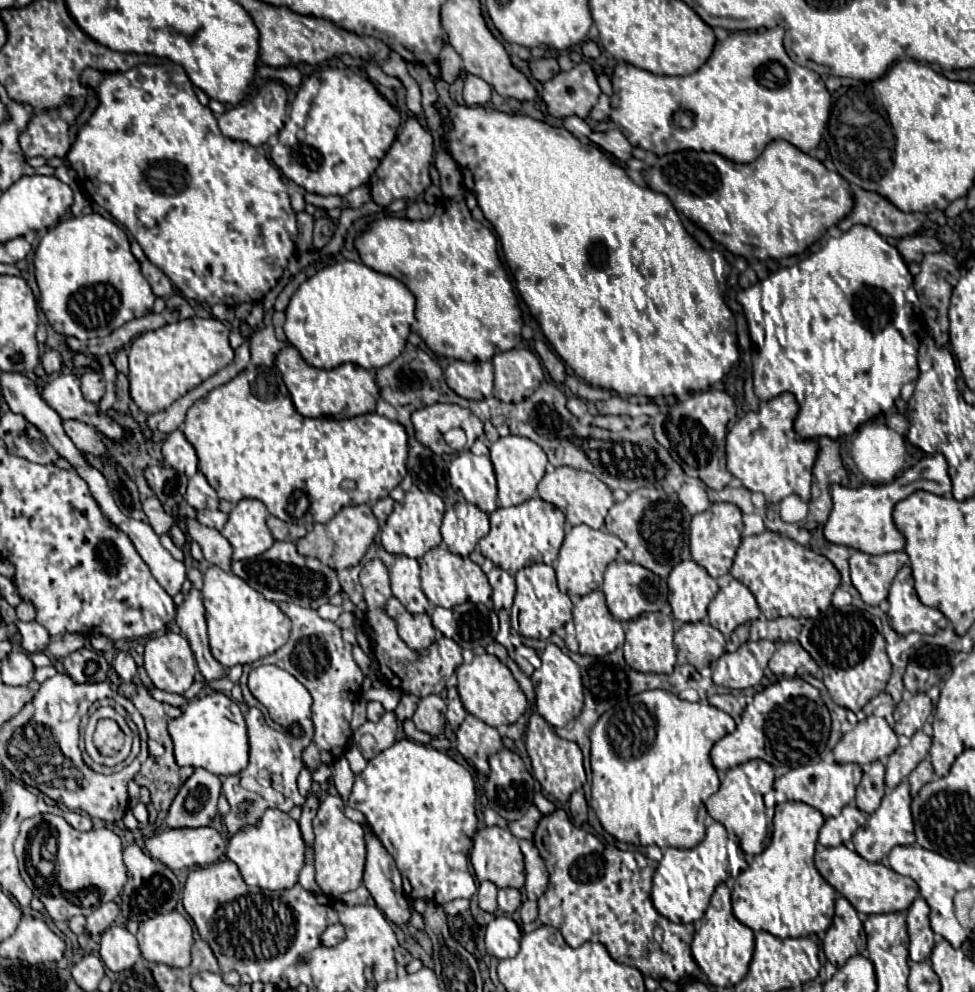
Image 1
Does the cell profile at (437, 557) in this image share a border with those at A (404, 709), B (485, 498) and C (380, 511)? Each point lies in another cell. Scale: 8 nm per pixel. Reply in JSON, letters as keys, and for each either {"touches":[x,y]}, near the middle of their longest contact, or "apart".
{"A":"apart","B":"apart","C":"apart"}

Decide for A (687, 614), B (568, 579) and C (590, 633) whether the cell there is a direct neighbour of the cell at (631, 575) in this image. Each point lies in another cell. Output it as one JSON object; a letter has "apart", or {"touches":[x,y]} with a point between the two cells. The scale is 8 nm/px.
{"A":{"touches":[667,590]},"B":{"touches":[608,565]},"C":{"touches":[608,607]}}

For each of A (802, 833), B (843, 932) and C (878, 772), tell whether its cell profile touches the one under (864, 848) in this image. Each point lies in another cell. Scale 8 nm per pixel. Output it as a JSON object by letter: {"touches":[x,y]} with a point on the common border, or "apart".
{"A":"apart","B":"apart","C":{"touches":[878,805]}}

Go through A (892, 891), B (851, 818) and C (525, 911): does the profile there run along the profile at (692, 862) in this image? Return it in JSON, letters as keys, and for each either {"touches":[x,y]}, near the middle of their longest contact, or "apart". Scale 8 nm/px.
{"A":"apart","B":"apart","C":"apart"}

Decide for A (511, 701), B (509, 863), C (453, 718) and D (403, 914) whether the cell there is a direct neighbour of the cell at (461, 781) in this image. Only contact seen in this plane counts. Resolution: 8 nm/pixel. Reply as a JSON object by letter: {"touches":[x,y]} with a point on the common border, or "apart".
{"A":"apart","B":{"touches":[469,855]},"C":"apart","D":{"touches":[394,862]}}

